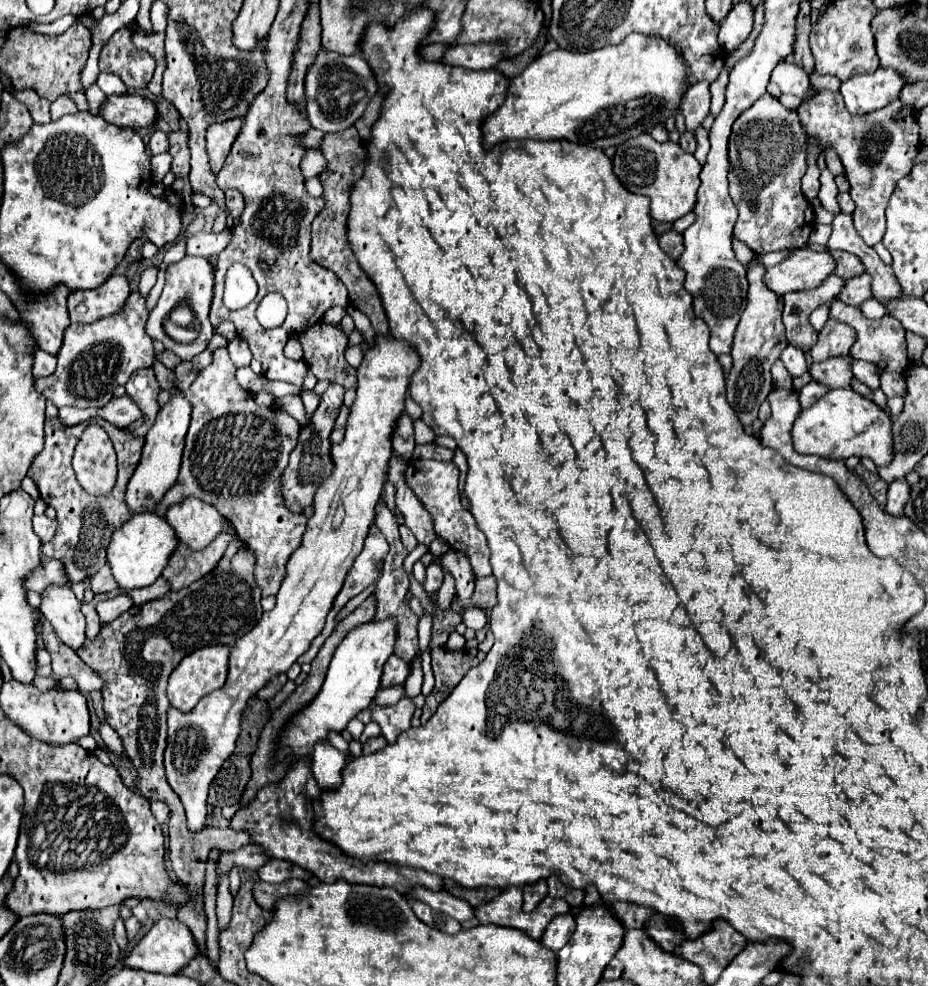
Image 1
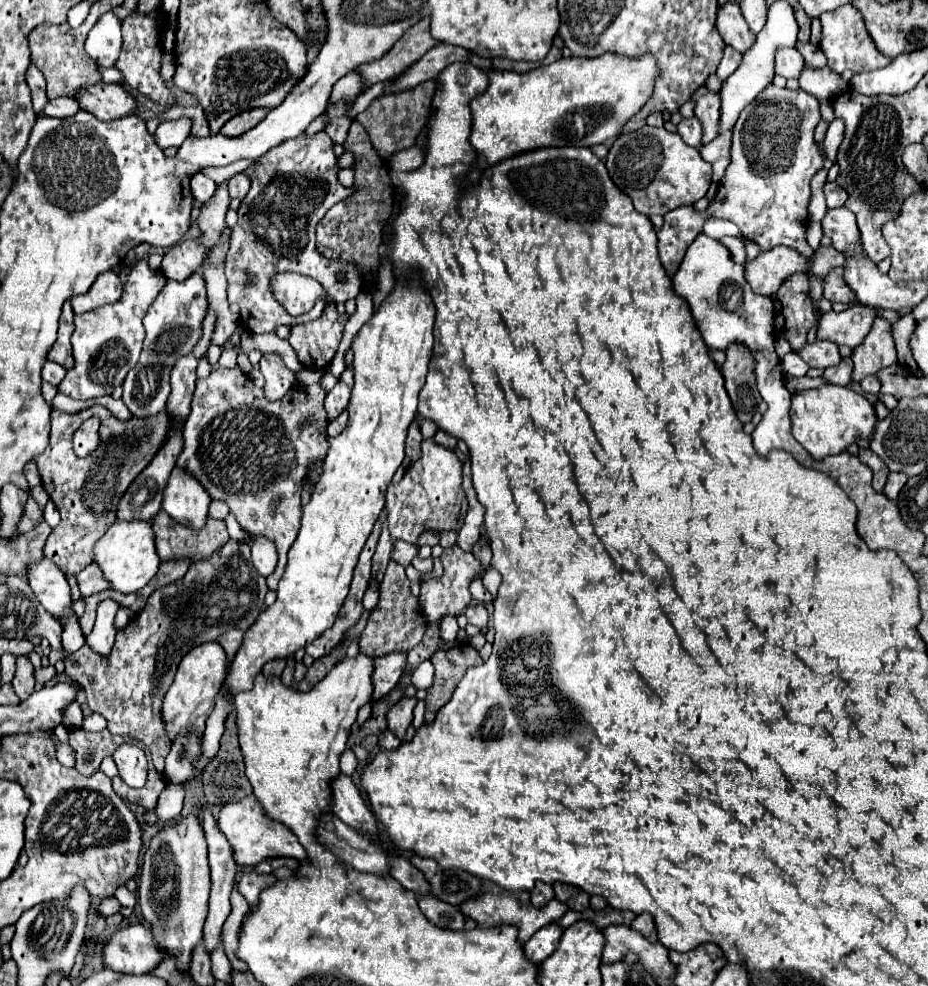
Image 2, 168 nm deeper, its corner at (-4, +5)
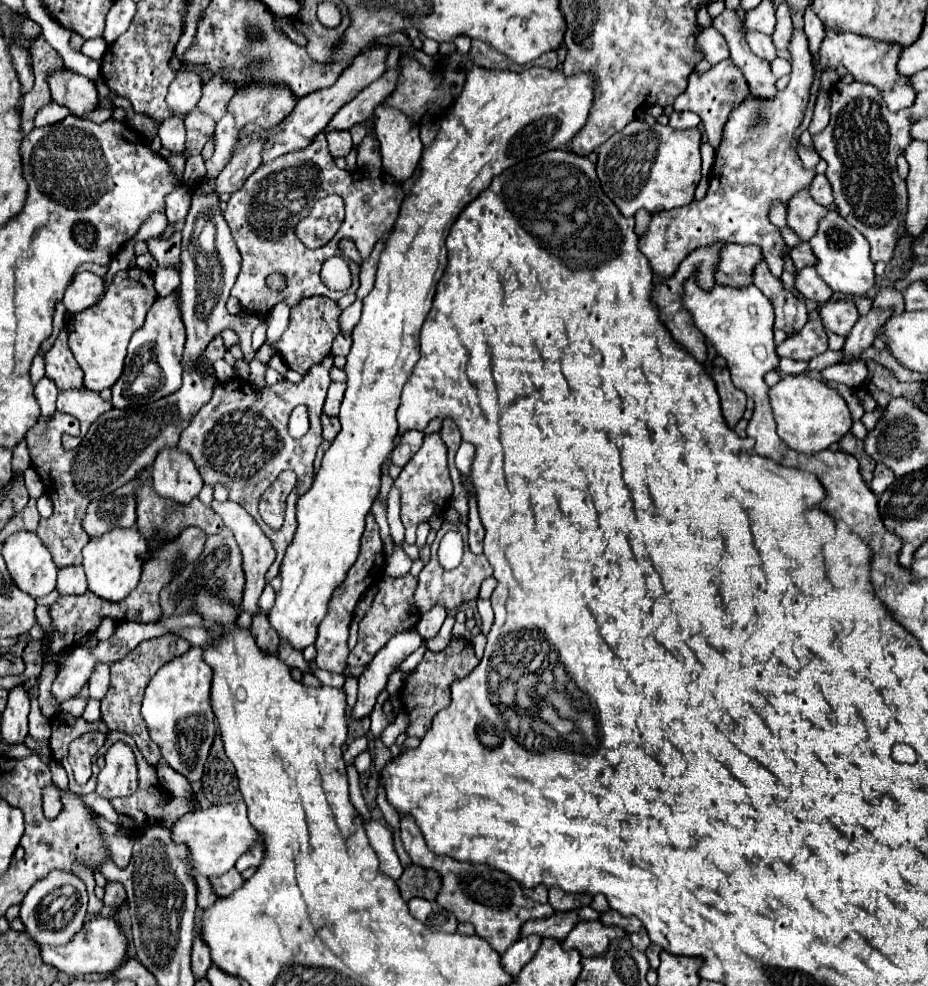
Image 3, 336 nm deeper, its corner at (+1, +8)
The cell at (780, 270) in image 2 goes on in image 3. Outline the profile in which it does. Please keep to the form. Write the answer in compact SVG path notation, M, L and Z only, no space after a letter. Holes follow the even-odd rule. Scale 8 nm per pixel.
M726 244L718 256L720 260L714 272L714 280L720 286L734 286L734 288L752 284L752 268L758 262L762 262L760 248L742 244Z

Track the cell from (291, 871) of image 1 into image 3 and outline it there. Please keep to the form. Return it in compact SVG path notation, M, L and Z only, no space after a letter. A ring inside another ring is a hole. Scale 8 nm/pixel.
M254 844L248 852L244 852L244 856L240 856L238 858L238 862L236 862L236 870L238 872L244 872L246 868L252 868L252 866L258 866L260 864L260 860L262 860L262 846L260 844Z

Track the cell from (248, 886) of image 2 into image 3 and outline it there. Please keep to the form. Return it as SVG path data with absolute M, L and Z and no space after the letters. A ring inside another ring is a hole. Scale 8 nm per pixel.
M236 868L228 870L222 876L210 876L210 886L216 896L226 896L228 892L234 892L242 882L244 882L244 878L240 876L240 872Z

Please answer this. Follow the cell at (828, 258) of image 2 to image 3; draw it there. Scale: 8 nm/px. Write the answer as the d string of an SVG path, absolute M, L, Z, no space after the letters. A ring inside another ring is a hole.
M798 244L794 248L790 248L790 258L794 262L794 268L804 268L804 266L814 266L816 258L810 250L810 244Z

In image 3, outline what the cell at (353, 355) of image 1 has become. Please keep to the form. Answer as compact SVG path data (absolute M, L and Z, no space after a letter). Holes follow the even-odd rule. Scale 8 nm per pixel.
M340 332L336 338L334 338L334 344L332 344L332 354L334 356L346 356L350 352L350 346L352 346L352 338L348 332Z

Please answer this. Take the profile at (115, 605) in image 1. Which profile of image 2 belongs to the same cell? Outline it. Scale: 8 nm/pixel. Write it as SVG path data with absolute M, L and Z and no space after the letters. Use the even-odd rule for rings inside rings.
M105 599L99 609L97 609L97 621L93 627L93 633L87 635L87 643L89 647L93 647L93 651L101 653L101 655L109 655L113 641L115 641L115 615L119 611L119 603L113 599Z

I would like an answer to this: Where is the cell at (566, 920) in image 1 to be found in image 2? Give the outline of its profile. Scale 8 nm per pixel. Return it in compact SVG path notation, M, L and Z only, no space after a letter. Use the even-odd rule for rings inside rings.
M549 923L545 927L541 927L523 947L525 947L525 955L529 955L529 959L533 963L543 963L559 945L561 935L563 935L563 927L559 927L557 923Z

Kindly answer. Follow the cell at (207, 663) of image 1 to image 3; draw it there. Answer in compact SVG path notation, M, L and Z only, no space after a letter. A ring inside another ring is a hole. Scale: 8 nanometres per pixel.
M190 648L184 656L164 664L148 682L142 700L142 718L150 738L160 746L162 758L184 778L196 782L204 774L204 764L218 732L210 708L212 668L202 660L202 648ZM176 740L176 744L174 744Z

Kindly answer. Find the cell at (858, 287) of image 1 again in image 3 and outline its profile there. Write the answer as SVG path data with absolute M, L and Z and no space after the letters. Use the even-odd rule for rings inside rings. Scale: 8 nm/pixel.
M804 266L796 272L796 290L808 298L808 300L816 300L820 304L828 302L832 296L832 290L828 288L828 284L820 282L820 278L816 276L816 270L812 266Z

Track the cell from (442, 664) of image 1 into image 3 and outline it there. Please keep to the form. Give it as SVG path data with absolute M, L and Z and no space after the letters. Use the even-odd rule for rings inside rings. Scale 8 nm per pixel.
M452 636L446 650L442 650L438 654L432 654L432 652L424 654L422 662L410 672L410 676L404 680L404 686L400 690L400 698L402 698L404 708L408 712L408 718L410 718L410 726L406 730L406 736L422 738L428 732L434 714L450 704L452 682L468 676L476 668L476 664L478 664L478 660L474 656L472 644L468 640L456 638L456 636Z

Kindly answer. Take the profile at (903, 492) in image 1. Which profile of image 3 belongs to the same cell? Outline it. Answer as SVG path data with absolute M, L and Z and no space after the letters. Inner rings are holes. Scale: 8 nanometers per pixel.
M878 462L876 470L874 470L874 480L870 482L870 490L876 496L880 496L892 482L894 482L894 472L888 466L884 466L882 462Z

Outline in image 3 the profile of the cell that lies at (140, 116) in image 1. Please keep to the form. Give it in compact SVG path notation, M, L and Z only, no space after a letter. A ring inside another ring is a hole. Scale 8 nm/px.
M56 70L50 72L46 80L48 80L52 100L60 106L66 106L76 116L82 116L84 112L90 112L98 106L96 86L88 78L76 72Z

